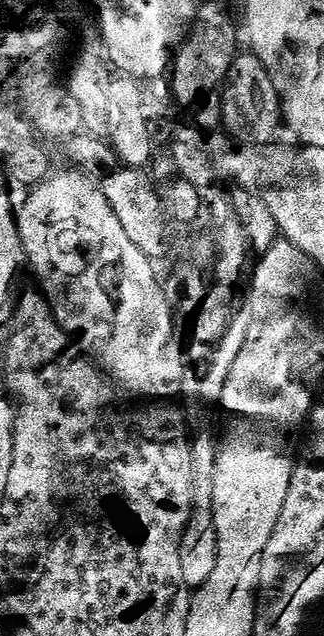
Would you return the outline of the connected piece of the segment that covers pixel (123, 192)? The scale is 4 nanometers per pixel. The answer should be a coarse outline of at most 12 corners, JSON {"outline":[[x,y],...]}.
{"outline":[[123,164],[98,178],[127,238],[164,254],[166,206],[147,169]]}

